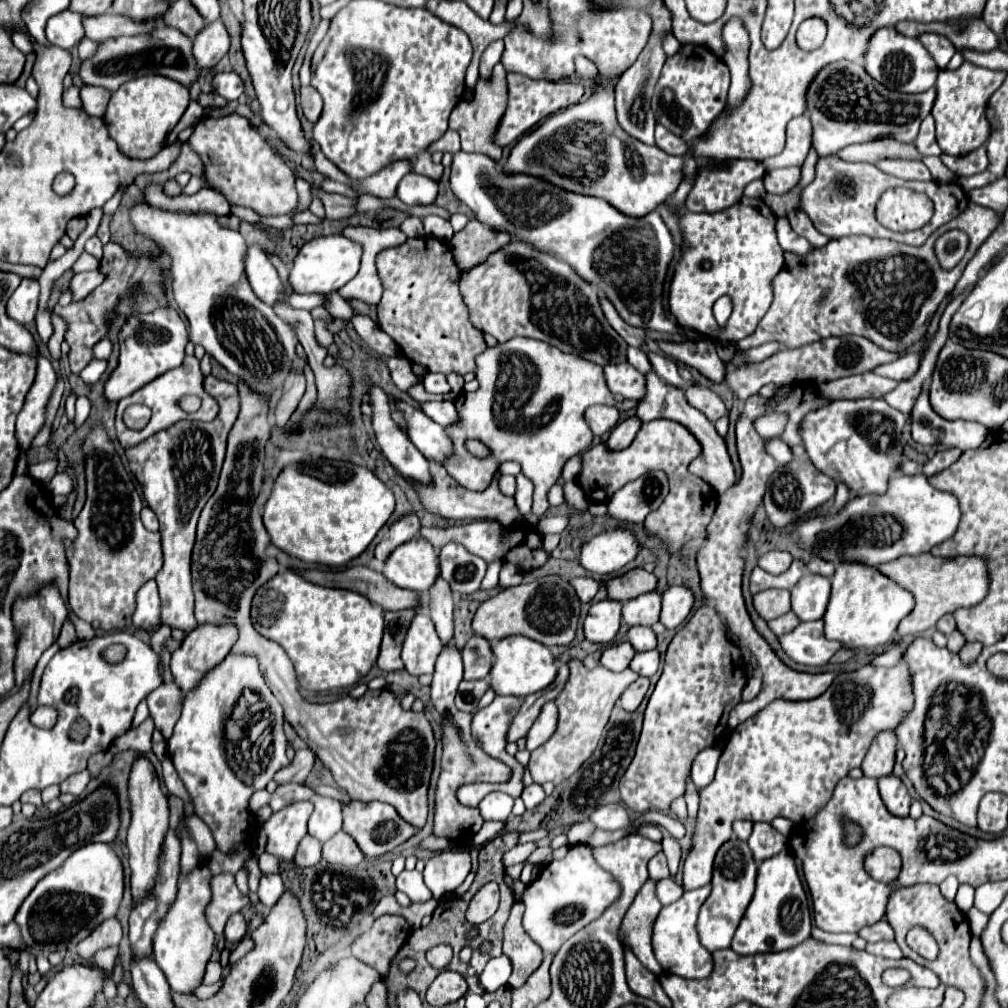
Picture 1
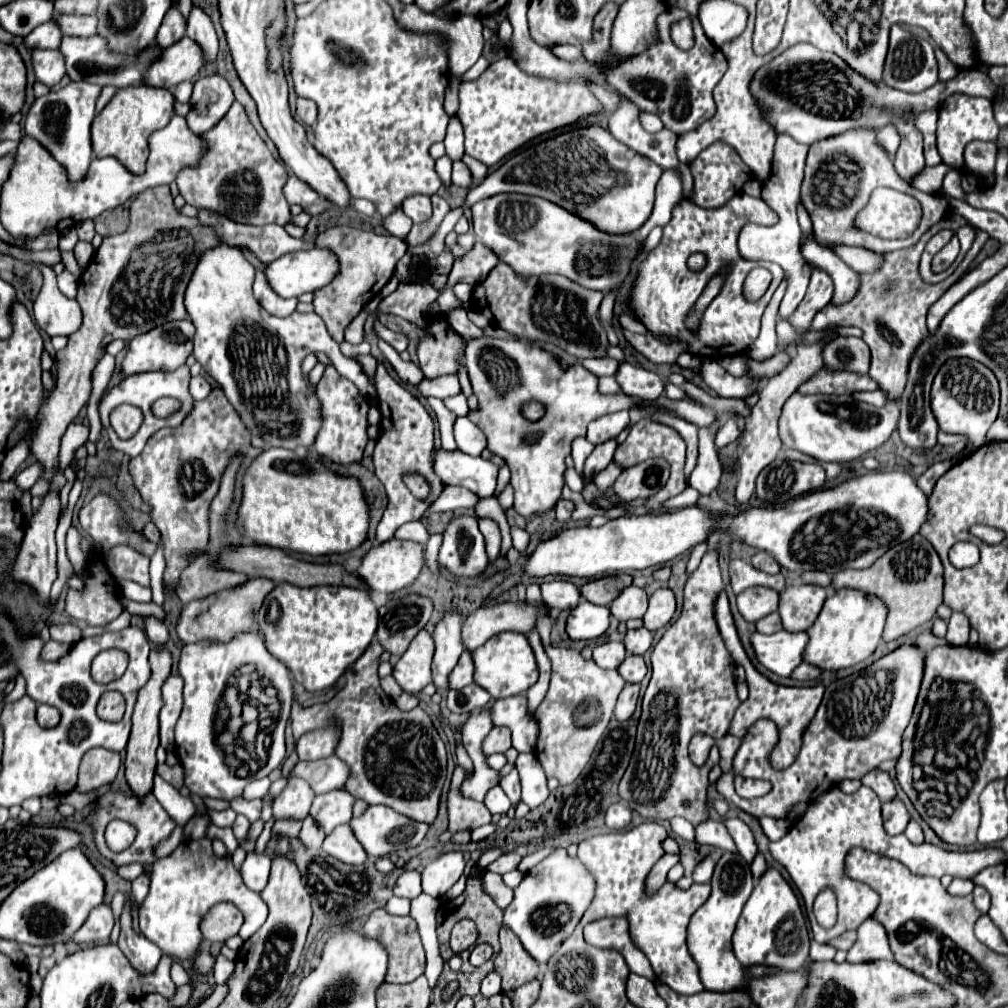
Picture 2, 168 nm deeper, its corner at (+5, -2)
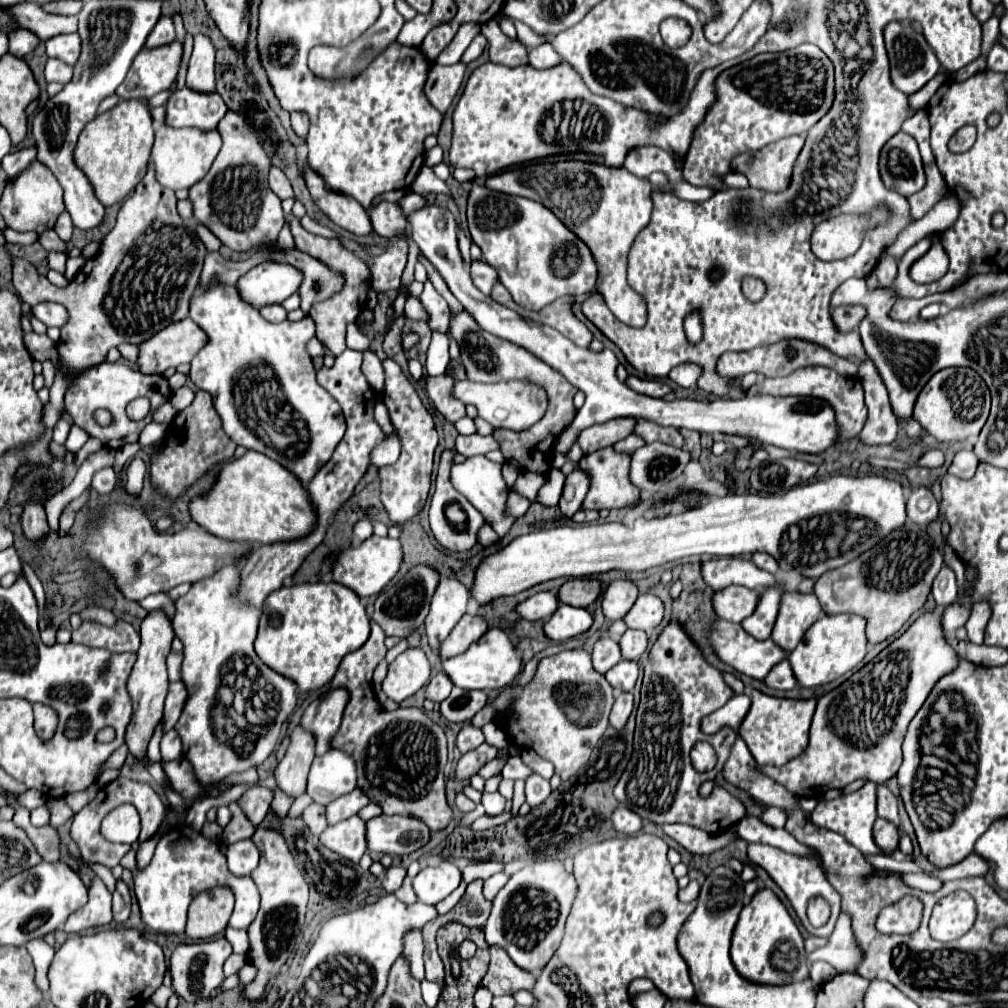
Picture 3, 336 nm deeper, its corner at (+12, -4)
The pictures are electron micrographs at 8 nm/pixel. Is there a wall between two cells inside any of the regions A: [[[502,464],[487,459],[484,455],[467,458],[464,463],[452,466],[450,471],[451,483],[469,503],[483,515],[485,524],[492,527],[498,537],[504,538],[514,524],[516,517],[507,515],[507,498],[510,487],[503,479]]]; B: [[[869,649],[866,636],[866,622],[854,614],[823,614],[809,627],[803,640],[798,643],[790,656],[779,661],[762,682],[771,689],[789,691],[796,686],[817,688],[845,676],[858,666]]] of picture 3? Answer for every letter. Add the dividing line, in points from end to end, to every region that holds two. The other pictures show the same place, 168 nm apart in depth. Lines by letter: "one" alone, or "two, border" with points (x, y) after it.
A: one
B: two, border (789, 657), (791, 672), (798, 685)

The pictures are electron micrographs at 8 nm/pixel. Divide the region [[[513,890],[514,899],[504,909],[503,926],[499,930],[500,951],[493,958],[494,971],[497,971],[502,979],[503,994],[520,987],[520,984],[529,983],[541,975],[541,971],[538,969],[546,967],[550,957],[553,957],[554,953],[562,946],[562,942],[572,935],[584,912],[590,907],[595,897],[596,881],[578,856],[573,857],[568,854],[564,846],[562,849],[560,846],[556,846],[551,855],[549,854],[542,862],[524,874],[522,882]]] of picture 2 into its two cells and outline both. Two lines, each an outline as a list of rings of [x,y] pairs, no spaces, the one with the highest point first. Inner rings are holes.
[[[556,846],[551,855],[524,874],[522,882],[513,890],[514,899],[504,909],[503,925],[520,938],[526,952],[544,968],[590,907],[595,897],[596,881],[578,856],[568,854],[564,846],[562,849]]]
[[[506,925],[499,930],[500,951],[493,958],[494,971],[500,974],[502,979],[502,993],[508,993],[520,984],[529,983],[541,975],[541,967],[538,961],[526,952],[520,938]]]

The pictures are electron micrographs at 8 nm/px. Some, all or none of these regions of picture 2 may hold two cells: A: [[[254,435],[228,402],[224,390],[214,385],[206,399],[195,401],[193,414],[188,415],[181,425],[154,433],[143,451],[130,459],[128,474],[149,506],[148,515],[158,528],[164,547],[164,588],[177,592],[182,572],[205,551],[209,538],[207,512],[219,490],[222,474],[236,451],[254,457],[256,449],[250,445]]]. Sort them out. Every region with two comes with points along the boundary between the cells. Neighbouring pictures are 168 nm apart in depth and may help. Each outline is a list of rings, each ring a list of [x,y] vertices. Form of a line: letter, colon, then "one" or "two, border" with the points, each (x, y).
A: one

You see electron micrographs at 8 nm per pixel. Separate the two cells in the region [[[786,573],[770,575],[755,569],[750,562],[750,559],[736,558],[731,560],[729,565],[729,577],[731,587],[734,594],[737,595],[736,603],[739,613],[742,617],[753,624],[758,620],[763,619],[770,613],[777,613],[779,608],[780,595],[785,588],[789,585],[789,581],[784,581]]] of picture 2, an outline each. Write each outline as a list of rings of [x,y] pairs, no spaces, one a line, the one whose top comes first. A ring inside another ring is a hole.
[[[736,558],[731,560],[729,565],[729,577],[731,581],[731,587],[734,594],[744,592],[745,589],[754,586],[770,587],[778,592],[783,592],[789,585],[789,581],[784,581],[786,573],[770,575],[755,569],[750,562],[750,559]]]
[[[749,587],[736,597],[738,611],[746,621],[756,624],[766,615],[778,612],[780,595],[770,587]]]

